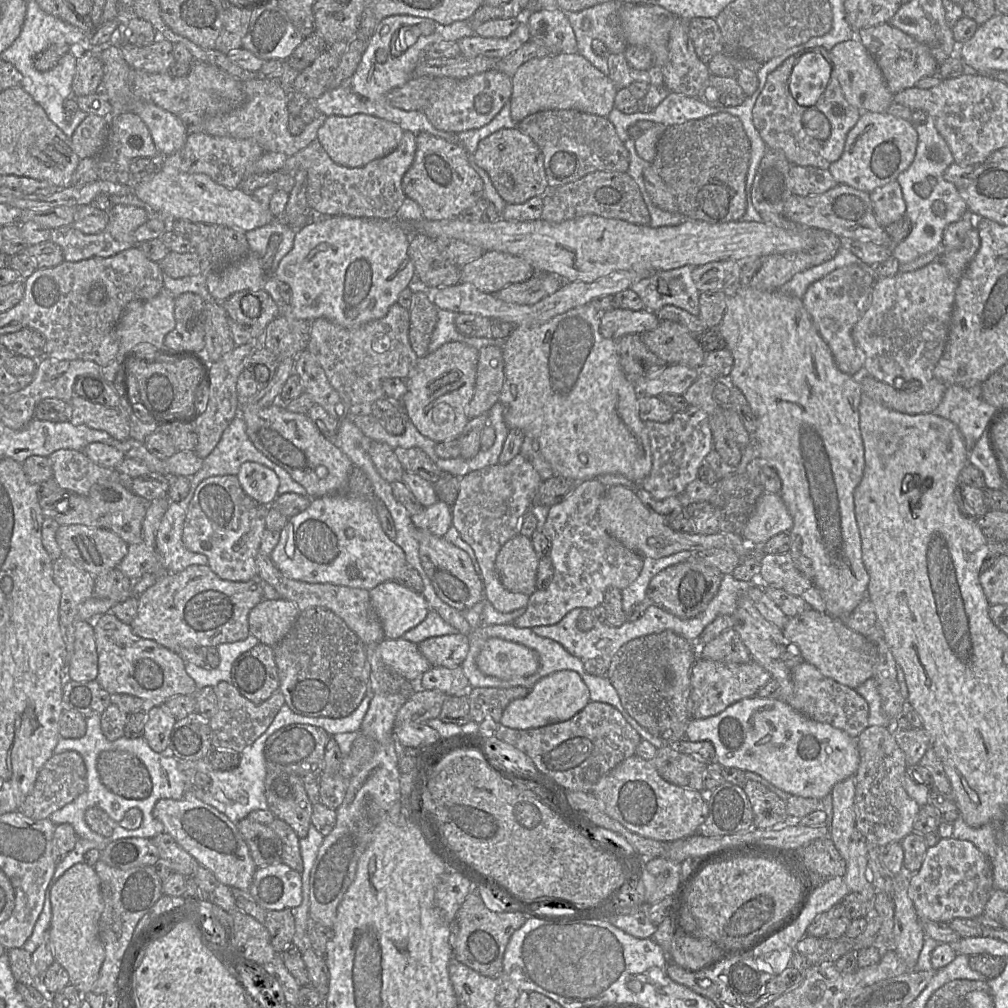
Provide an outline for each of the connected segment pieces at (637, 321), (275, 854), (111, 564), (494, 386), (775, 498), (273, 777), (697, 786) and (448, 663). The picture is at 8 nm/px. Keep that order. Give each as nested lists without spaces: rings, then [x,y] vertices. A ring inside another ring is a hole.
[[[615,308],[601,313],[600,333],[604,338],[619,341],[625,335],[654,330],[660,322],[656,313],[646,308],[640,311]]]
[[[245,818],[237,823],[237,828],[257,868],[282,863],[282,841],[270,826]]]
[[[63,525],[56,532],[56,540],[63,556],[94,577],[117,568],[128,552],[128,544],[104,528]]]
[[[488,345],[479,350],[474,394],[466,408],[467,417],[487,414],[499,401],[504,384],[502,347]]]
[[[763,493],[743,529],[742,536],[750,545],[763,546],[771,537],[789,532],[792,527],[793,518],[780,493]]]
[[[267,772],[265,796],[269,810],[276,818],[289,824],[300,839],[307,836],[313,804],[300,776]]]
[[[664,746],[657,749],[651,761],[658,774],[667,782],[705,793],[704,779],[707,763],[699,758]]]
[[[452,634],[428,638],[418,644],[419,651],[431,666],[455,668],[461,666],[469,652],[469,638]]]

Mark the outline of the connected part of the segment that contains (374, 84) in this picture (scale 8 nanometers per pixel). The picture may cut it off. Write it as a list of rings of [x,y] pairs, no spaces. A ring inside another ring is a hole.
[[[411,15],[388,16],[376,27],[354,74],[343,81],[339,87],[329,89],[311,102],[319,113],[327,117],[371,115],[393,122],[405,132],[412,132],[415,135],[425,132],[449,143],[457,143],[457,134],[436,129],[423,111],[404,111],[394,108],[388,103],[386,95],[390,90],[403,86],[413,77],[413,70],[425,58],[425,49],[428,46],[441,41],[458,41],[473,35],[477,34],[474,33],[469,21],[456,21],[449,25],[441,25],[431,19]],[[411,39],[417,41],[407,46]],[[404,46],[408,49],[401,51]]]

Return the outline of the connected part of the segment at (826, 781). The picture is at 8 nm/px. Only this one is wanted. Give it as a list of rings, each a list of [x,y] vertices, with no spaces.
[[[745,698],[718,715],[692,718],[685,736],[691,742],[710,741],[722,767],[754,772],[782,791],[803,798],[822,800],[837,783],[855,776],[860,763],[857,738],[801,715],[780,699]]]

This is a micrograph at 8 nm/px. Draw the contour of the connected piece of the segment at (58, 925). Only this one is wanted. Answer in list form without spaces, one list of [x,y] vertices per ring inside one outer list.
[[[85,862],[70,867],[51,892],[50,944],[54,960],[68,973],[69,982],[81,993],[92,991],[105,959],[99,937],[99,921],[104,910],[101,882],[93,866]]]

